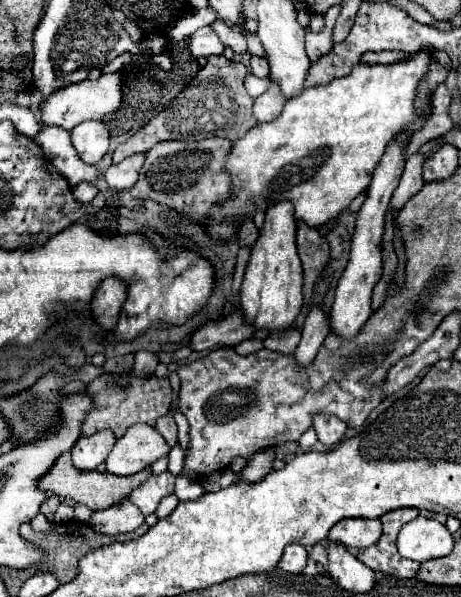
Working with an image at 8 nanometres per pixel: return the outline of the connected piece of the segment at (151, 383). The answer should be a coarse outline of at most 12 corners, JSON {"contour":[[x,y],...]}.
{"contour":[[167,378],[91,382],[93,410],[83,434],[155,426],[171,406]]}

